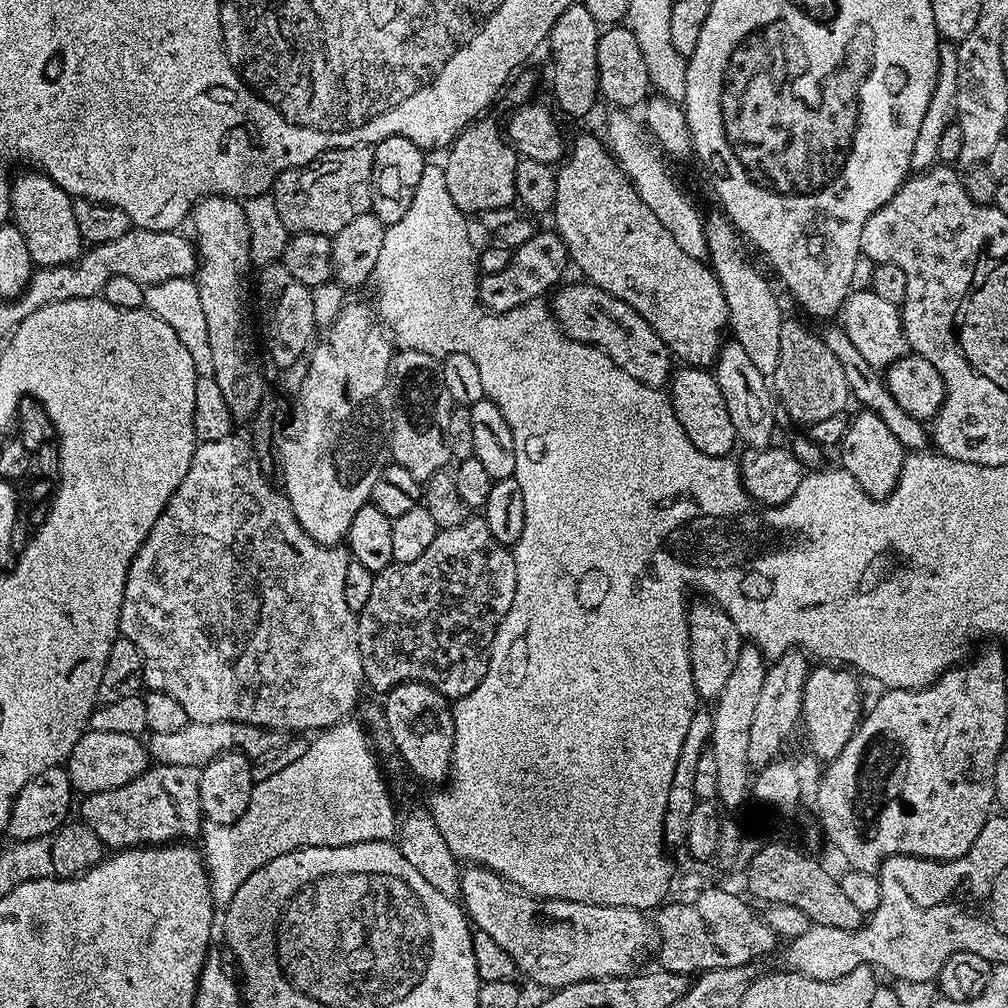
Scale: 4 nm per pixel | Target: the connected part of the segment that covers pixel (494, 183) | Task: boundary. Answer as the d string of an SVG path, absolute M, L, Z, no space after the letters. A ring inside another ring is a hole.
M486 118L477 119L457 135L447 149L448 161L443 161L442 167L446 174L446 186L450 189L450 198L454 198L454 206L458 206L465 214L489 212L495 208L506 208L517 203L514 190L514 170L518 153L508 143L505 133L496 129L495 124Z

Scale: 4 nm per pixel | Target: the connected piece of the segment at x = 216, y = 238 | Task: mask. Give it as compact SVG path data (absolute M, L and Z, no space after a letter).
M213 195L204 197L193 207L190 213L191 224L193 230L200 235L200 240L195 241L198 271L194 279L198 286L198 298L202 302L202 314L206 318L206 334L212 359L211 375L215 376L222 390L222 398L226 400L233 421L248 422L266 395L264 372L256 357L258 336L254 331L250 280L247 280L248 268L253 267L250 258L250 226L239 199Z

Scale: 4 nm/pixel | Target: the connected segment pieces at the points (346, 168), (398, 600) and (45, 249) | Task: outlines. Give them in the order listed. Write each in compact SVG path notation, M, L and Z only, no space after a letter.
M356 144L353 148L331 148L329 152L322 152L316 160L311 160L302 168L287 168L270 189L274 198L274 206L278 208L278 218L282 218L282 226L288 228L289 233L313 232L323 236L335 236L342 226L358 218L358 214L366 214L372 206L372 167L374 154L367 144Z
M472 514L458 526L439 529L434 542L430 542L430 547L427 548L426 554L422 554L422 558L409 564L394 562L386 570L375 573L370 598L367 599L366 606L362 607L358 613L358 650L362 658L362 670L367 687L372 687L374 691L380 692L379 694L387 694L396 684L417 680L438 690L452 702L468 696L478 686L478 682L482 682L482 678L486 678L488 652L492 648L502 618L506 618L506 614L510 610L510 602L514 602L515 589L516 567L509 545L500 544L498 538L494 538L494 534L490 534L490 526L485 522L483 515Z
M26 170L13 177L10 218L22 238L35 267L72 264L84 252L84 243L74 217L74 200L39 170Z

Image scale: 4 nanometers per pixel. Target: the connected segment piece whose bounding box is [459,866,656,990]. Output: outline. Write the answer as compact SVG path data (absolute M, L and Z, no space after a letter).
M468 866L461 871L459 899L469 921L479 931L490 934L490 938L494 938L494 942L498 942L498 946L502 946L502 950L506 950L506 954L514 958L521 973L525 972L534 983L550 988L549 990L568 987L584 980L629 977L641 967L639 964L656 942L653 923L639 908L529 896L504 879L500 873L479 866Z

